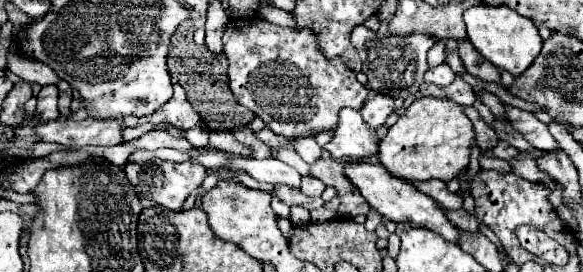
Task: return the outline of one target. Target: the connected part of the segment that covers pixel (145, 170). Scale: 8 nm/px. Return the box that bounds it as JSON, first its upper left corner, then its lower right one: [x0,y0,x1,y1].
[125,159,207,213]

